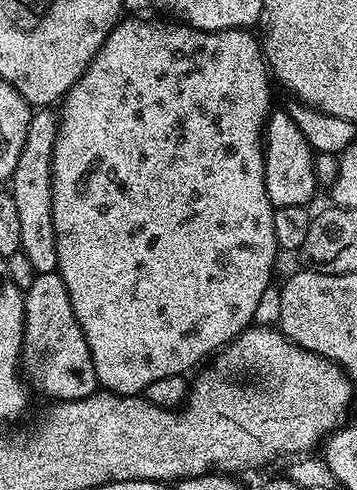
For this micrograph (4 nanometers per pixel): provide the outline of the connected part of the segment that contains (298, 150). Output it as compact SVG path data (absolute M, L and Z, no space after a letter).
M287 111L269 113L264 126L264 178L273 206L307 206L308 200L318 192L314 179L314 150L310 143L306 143L306 135L298 131L298 123L294 123Z

